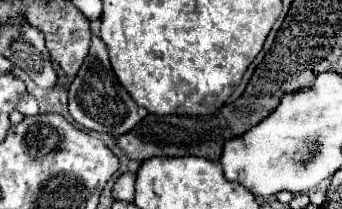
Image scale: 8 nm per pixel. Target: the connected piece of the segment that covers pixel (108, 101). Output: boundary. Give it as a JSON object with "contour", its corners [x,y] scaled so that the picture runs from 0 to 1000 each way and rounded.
{"contour":[[[266,158],[266,225],[260,225],[260,263],[243,292],[231,349],[219,359],[208,416],[202,416],[202,541],[213,550],[213,569],[266,627],[295,627],[295,636],[319,636],[319,646],[360,646],[365,627],[383,627],[424,550],[430,522],[406,512],[383,455],[365,435],[365,416],[342,388],[319,273],[313,273],[313,225],[307,206]]]}

